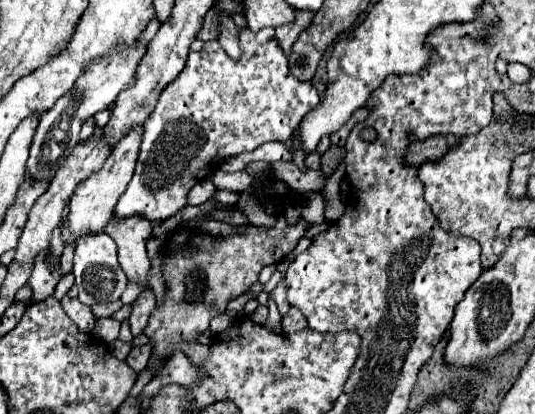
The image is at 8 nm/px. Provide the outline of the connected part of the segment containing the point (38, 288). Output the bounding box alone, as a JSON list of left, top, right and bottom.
[29,251,61,301]

